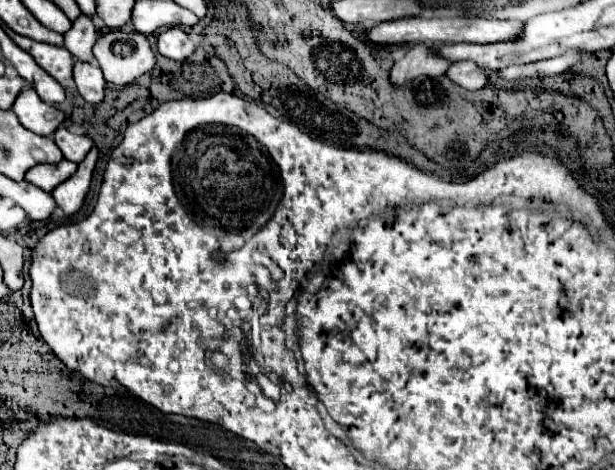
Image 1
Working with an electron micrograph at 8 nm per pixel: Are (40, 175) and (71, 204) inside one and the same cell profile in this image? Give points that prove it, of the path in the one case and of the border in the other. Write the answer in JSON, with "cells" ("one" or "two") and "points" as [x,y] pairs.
{"cells":"two","points":[[51,193],[74,175],[77,171],[77,164]]}

